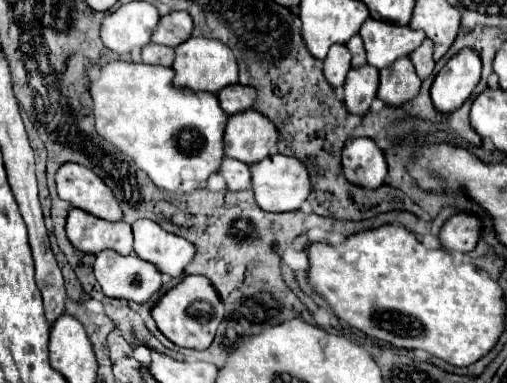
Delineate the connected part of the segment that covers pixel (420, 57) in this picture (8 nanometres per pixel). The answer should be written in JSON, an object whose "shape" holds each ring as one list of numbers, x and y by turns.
{"shape":[[425,38,423,44,409,54,409,58,411,58,413,64,415,64,417,76,419,76,421,80,429,78,431,72,433,72,433,68,435,68,435,62,433,62,433,42,431,42,429,38]]}

